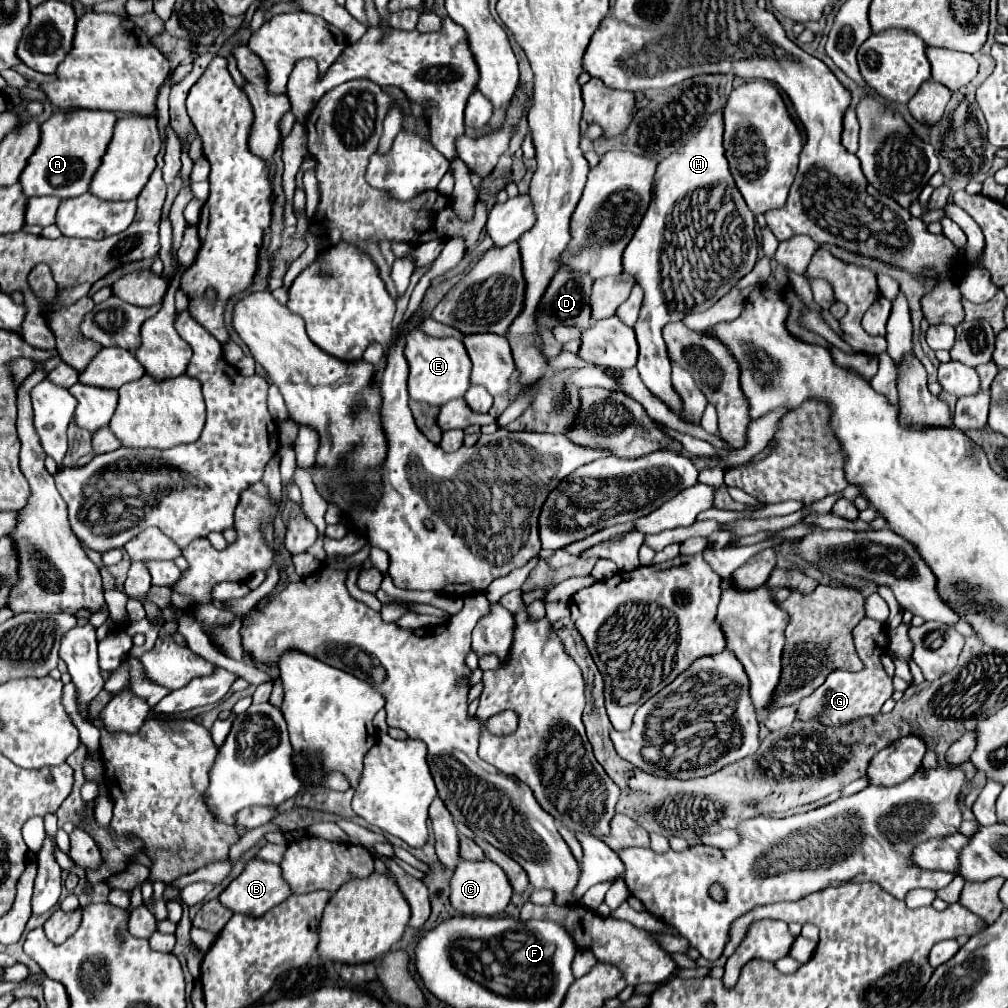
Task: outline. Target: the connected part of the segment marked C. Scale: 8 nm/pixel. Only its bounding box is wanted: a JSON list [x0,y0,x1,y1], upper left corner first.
[450,861,512,917]

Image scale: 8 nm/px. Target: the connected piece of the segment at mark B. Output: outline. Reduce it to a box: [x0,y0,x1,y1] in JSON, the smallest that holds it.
[218,859,290,917]

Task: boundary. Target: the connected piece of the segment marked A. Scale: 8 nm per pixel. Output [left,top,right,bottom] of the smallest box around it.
[20,109,116,199]

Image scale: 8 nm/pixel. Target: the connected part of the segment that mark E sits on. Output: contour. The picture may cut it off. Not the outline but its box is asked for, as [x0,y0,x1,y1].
[404,327,472,407]

